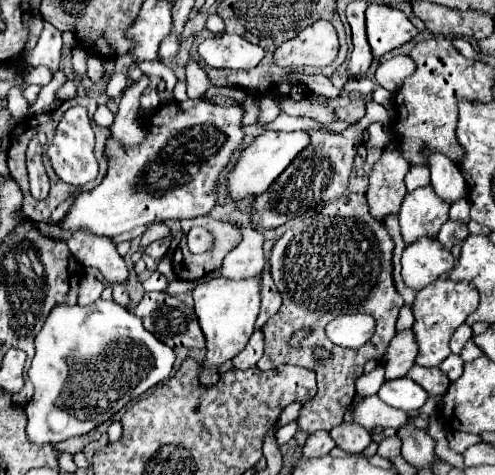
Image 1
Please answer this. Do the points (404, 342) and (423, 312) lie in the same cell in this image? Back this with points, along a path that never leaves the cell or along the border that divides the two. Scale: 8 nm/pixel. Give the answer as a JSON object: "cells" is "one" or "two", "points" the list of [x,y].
{"cells":"two","points":[[411,330],[413,332],[413,335],[415,336],[418,347],[415,365]]}

